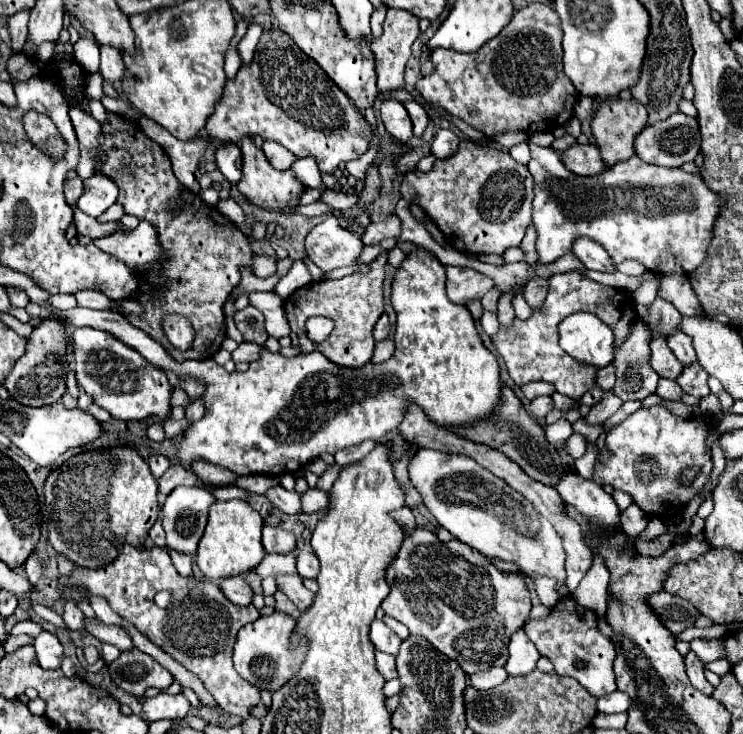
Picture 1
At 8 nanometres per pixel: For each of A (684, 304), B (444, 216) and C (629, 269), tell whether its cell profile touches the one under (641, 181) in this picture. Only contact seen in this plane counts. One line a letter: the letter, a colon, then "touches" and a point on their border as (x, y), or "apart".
A: touches (674, 273)
B: touches (533, 191)
C: touches (637, 261)

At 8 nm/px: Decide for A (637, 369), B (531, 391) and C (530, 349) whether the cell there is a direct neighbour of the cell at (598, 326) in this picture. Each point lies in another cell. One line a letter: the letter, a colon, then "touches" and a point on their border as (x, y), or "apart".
A: touches (614, 354)
B: apart
C: touches (570, 355)

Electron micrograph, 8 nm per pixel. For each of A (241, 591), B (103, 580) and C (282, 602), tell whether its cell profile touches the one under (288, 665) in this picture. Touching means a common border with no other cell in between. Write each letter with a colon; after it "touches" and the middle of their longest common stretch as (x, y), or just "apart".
A: apart
B: touches (232, 657)
C: touches (287, 613)

